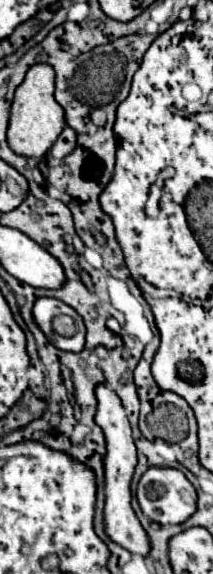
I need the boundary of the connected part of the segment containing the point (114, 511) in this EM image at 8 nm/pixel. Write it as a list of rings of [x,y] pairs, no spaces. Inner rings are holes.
[[[105,384],[97,386],[95,390],[97,394],[97,424],[103,428],[105,432],[105,440],[107,440],[107,456],[105,456],[105,530],[109,534],[109,538],[113,542],[117,542],[119,546],[123,546],[125,550],[129,550],[131,554],[137,554],[141,558],[145,558],[151,552],[151,542],[147,532],[143,530],[139,518],[135,516],[133,508],[131,508],[131,478],[135,472],[135,464],[137,464],[137,452],[135,452],[135,444],[131,438],[131,426],[129,420],[125,416],[123,404],[119,400],[119,396],[109,390]]]

